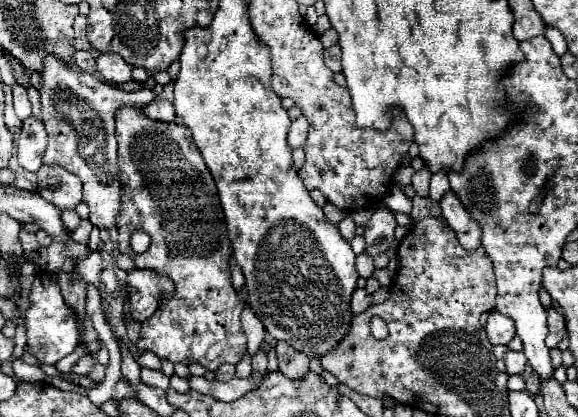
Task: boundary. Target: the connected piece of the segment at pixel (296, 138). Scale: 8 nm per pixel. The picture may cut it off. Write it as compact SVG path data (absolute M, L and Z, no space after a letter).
M300 115L296 121L292 121L292 127L288 131L288 143L292 149L302 147L306 143L306 131L308 131L308 121L304 115Z

